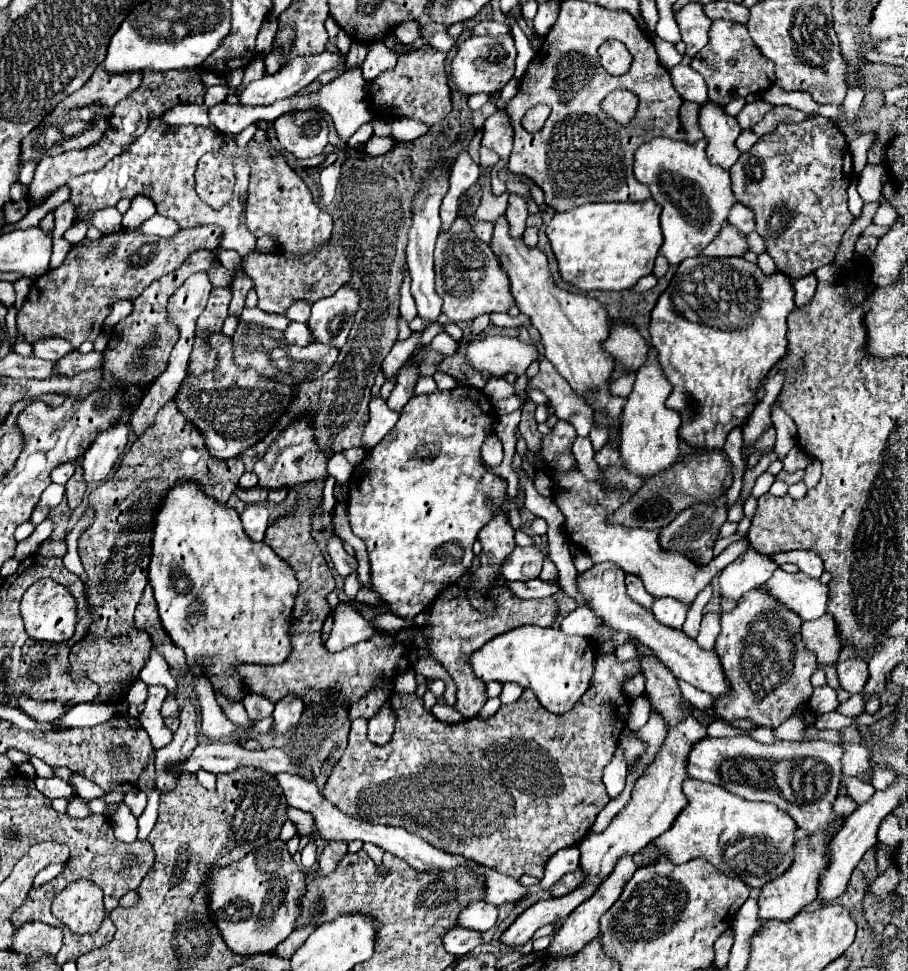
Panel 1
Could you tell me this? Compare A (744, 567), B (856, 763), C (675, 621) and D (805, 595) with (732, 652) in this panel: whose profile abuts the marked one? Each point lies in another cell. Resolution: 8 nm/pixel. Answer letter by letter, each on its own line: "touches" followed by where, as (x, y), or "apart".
A: touches (748, 591)
B: apart
C: apart
D: touches (782, 603)

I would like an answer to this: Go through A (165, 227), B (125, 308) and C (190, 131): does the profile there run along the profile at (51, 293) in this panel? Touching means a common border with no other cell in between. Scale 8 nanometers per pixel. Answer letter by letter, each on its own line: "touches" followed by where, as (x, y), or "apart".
A: touches (157, 235)
B: touches (112, 307)
C: touches (208, 224)

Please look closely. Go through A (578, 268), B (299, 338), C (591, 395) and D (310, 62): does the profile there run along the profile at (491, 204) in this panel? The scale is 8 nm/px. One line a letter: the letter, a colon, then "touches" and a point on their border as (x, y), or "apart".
A: apart
B: apart
C: touches (499, 217)
D: apart

